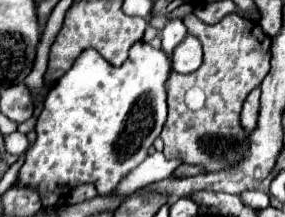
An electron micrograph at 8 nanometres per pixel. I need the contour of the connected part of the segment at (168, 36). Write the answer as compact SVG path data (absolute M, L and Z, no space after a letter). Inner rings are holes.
M170 18L170 20L166 22L166 26L160 30L160 38L162 38L162 48L164 48L164 52L172 54L174 46L180 44L186 34L188 34L188 32L186 32L186 26L182 26L182 20L180 20L180 18Z

